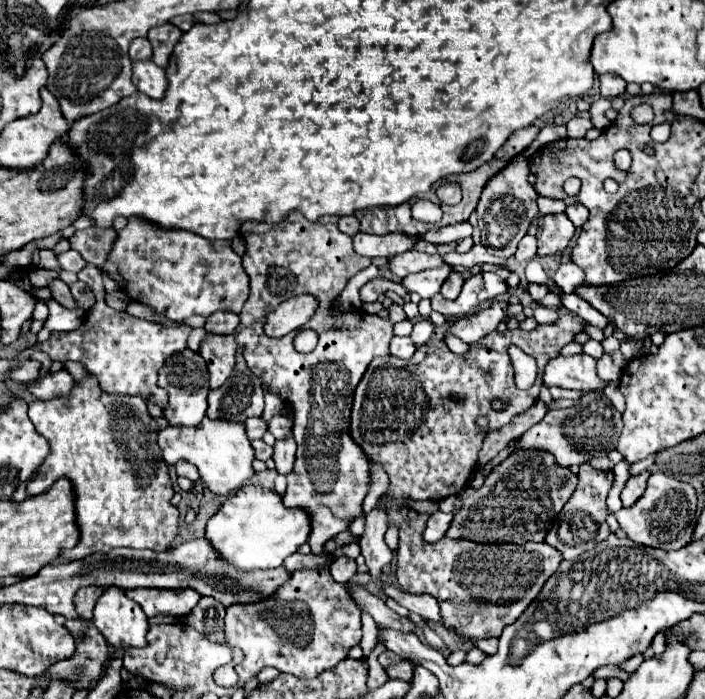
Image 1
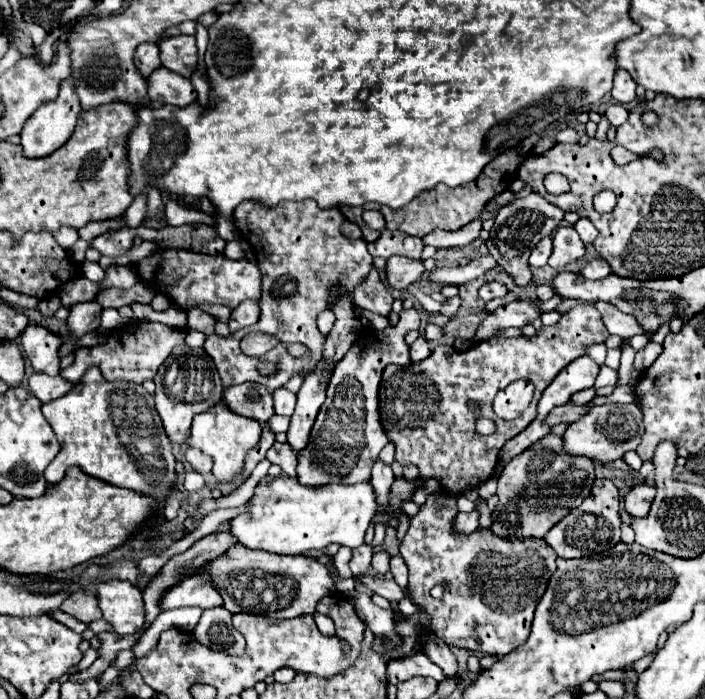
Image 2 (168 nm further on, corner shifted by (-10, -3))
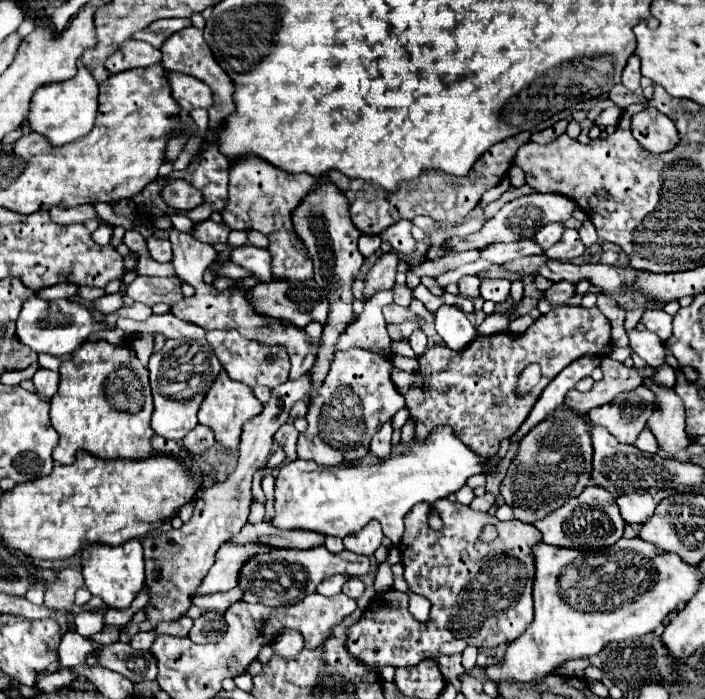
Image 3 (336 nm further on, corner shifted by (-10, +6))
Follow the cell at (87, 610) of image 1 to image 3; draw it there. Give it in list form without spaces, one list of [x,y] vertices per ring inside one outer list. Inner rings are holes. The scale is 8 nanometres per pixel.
[[[61,569],[55,571],[57,581],[45,587],[45,607],[49,609],[71,609],[75,605],[75,591],[85,585],[81,571]]]

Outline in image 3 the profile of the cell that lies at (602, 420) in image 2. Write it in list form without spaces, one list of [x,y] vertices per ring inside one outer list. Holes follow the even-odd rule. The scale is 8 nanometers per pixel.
[[[641,387],[641,407],[627,403],[625,397],[617,397],[615,401],[593,409],[589,419],[591,423],[607,427],[619,443],[633,443],[653,413],[651,395],[653,393],[647,387]]]

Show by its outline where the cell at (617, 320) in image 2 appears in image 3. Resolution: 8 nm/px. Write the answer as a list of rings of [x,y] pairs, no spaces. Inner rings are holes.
[[[647,309],[643,319],[645,327],[653,333],[657,333],[661,337],[661,341],[667,341],[671,337],[671,321],[673,317],[669,313],[665,313],[663,309]]]

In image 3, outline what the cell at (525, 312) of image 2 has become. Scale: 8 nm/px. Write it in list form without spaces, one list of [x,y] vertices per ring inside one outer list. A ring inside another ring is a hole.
[[[559,281],[553,283],[547,291],[545,297],[551,305],[565,305],[575,297],[575,283],[567,283],[567,281]]]

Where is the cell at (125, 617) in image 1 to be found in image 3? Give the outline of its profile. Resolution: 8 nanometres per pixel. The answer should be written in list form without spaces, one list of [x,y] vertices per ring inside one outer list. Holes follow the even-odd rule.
[[[131,539],[119,547],[83,547],[81,553],[81,565],[83,565],[83,577],[87,589],[101,597],[107,605],[115,609],[127,609],[131,601],[139,595],[145,581],[145,561],[143,561],[143,547],[139,539]]]

